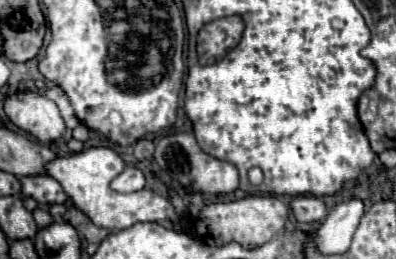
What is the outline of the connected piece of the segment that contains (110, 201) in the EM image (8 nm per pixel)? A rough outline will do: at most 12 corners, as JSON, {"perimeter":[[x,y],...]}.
{"perimeter":[[90,147],[46,167],[72,203],[98,227],[154,221],[192,231],[166,197],[130,195],[110,183],[126,163]]}

